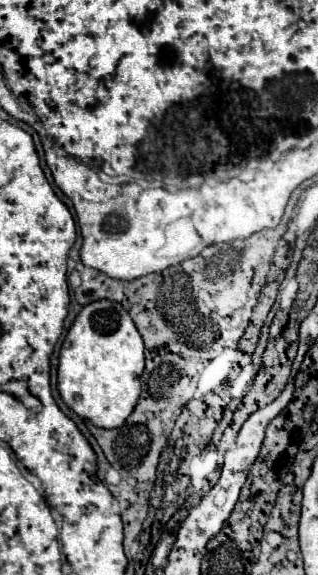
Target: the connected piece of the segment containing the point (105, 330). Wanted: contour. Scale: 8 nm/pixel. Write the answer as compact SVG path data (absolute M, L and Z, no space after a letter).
M95 300L81 308L75 322L71 324L61 352L59 352L59 374L57 374L57 388L63 402L83 416L85 420L93 422L99 428L117 428L121 426L129 412L133 412L139 392L141 392L141 372L145 368L145 354L143 354L143 338L135 328L129 312L113 302L113 300Z

